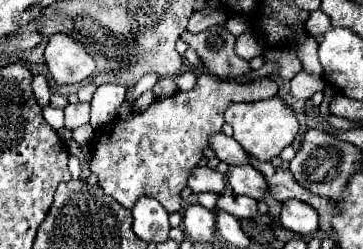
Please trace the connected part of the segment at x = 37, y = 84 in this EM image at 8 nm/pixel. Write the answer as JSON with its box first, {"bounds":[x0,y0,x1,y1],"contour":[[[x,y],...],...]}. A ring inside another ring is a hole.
{"bounds":[31,75,51,107],"contour":[[[37,75],[37,77],[33,77],[31,89],[33,89],[33,93],[35,93],[35,99],[37,99],[37,103],[39,103],[41,107],[49,105],[49,97],[51,97],[51,87],[49,87],[49,83],[47,83],[45,75]]]}

